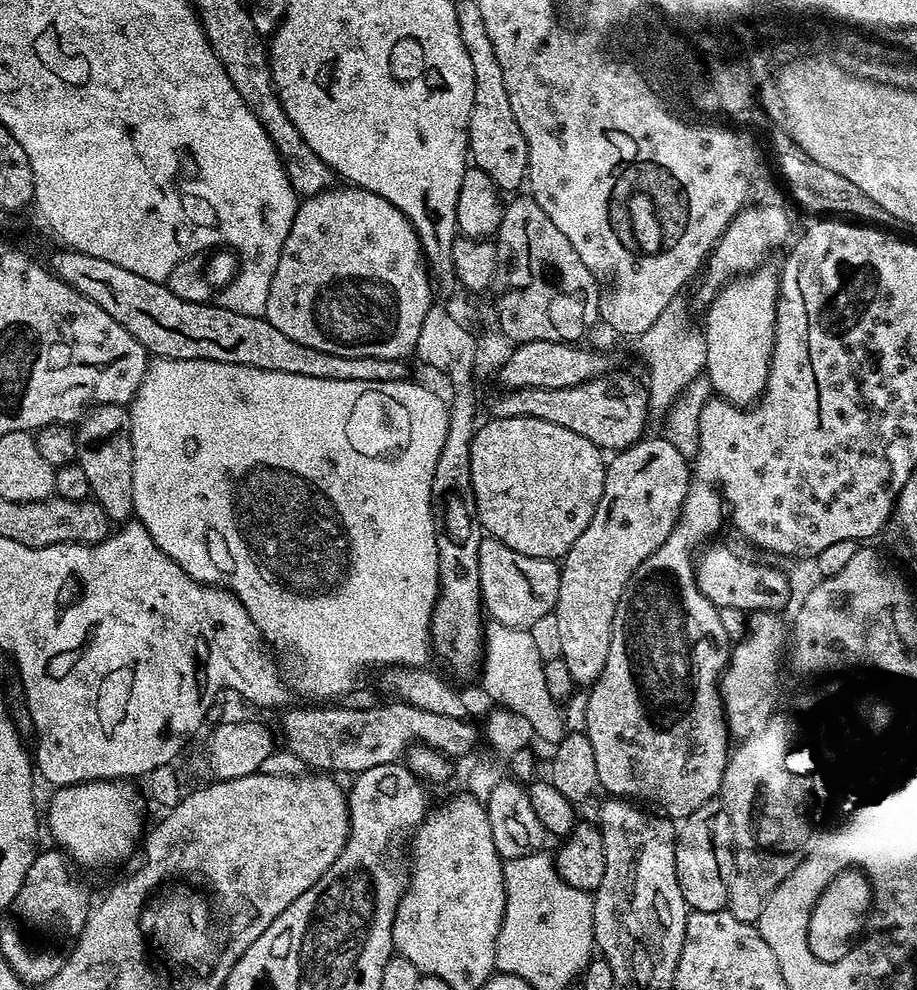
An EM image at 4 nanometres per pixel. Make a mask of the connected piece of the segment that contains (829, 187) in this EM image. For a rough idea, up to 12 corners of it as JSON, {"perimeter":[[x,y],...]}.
{"perimeter":[[783,134],[771,163],[806,211],[888,226],[850,178]]}

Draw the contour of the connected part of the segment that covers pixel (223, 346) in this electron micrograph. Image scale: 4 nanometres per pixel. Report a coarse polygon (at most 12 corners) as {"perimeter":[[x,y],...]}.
{"perimeter":[[59,250],[50,267],[153,357],[394,382],[394,358],[294,342],[263,316]]}

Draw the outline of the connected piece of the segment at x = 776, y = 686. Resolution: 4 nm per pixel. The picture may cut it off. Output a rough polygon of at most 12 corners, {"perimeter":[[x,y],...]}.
{"perimeter":[[751,613],[720,702],[733,737],[777,711],[786,624]]}

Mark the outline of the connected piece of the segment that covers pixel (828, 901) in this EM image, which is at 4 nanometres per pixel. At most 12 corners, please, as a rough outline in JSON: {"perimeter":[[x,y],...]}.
{"perimeter":[[838,873],[808,914],[808,953],[833,964],[861,935],[871,885]]}

